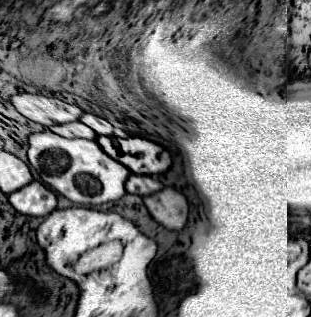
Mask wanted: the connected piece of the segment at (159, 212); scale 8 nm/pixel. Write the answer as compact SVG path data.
M163 188L155 194L145 196L143 204L151 218L169 230L181 230L187 222L187 198L173 188Z

